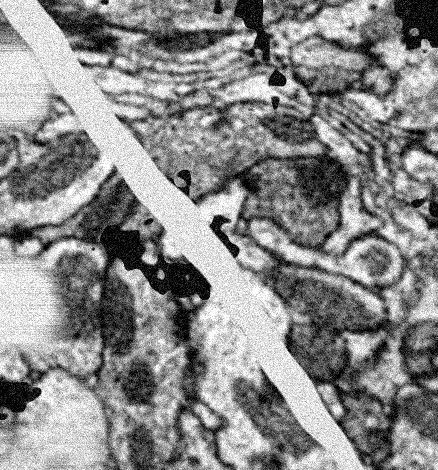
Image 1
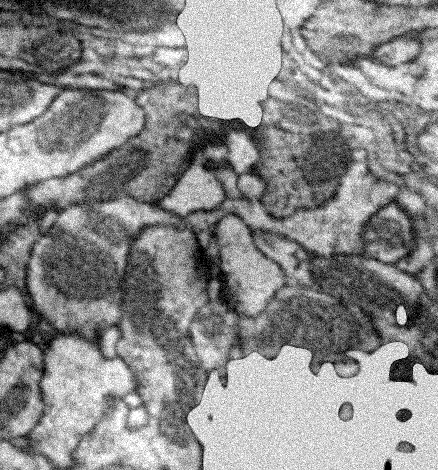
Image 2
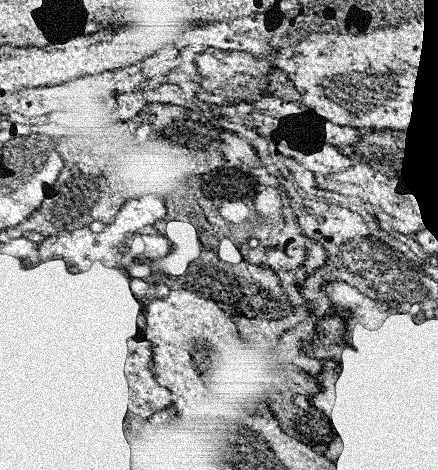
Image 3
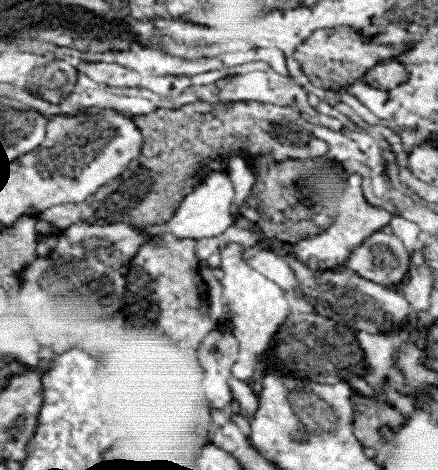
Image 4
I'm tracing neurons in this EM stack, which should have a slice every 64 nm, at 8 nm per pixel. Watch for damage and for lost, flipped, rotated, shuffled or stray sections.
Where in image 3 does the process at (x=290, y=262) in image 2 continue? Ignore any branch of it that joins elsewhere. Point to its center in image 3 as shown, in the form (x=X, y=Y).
(x=154, y=247)

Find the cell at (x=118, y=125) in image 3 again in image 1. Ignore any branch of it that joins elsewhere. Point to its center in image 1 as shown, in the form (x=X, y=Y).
(x=186, y=157)

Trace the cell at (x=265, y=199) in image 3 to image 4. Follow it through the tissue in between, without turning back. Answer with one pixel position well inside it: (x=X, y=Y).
(x=356, y=220)

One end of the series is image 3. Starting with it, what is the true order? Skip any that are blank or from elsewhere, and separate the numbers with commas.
3, 1, 4, 2

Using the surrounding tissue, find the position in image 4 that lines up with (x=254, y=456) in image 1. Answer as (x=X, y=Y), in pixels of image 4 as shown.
(x=280, y=431)

